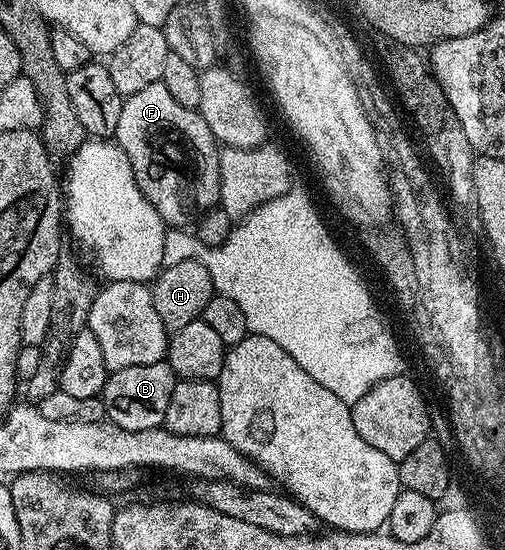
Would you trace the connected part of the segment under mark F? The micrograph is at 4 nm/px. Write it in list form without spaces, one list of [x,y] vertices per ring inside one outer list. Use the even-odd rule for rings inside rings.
[[[148,83],[144,91],[136,91],[136,95],[125,98],[120,111],[120,123],[116,123],[113,140],[128,155],[128,163],[134,172],[136,183],[143,195],[156,207],[156,211],[167,226],[178,227],[183,224],[189,213],[209,211],[219,204],[220,171],[218,170],[219,142],[215,141],[208,123],[204,123],[197,109],[184,107],[184,103],[176,103],[164,83]]]

